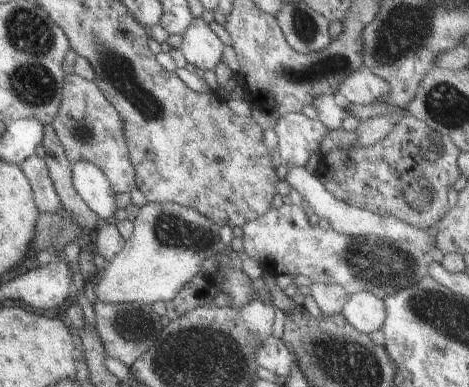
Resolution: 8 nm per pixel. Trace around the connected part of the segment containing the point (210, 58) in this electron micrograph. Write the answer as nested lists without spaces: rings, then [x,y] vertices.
[[[202,17],[193,19],[182,34],[182,38],[178,50],[183,53],[188,67],[193,71],[202,73],[207,69],[215,68],[215,65],[221,61],[225,45]]]

